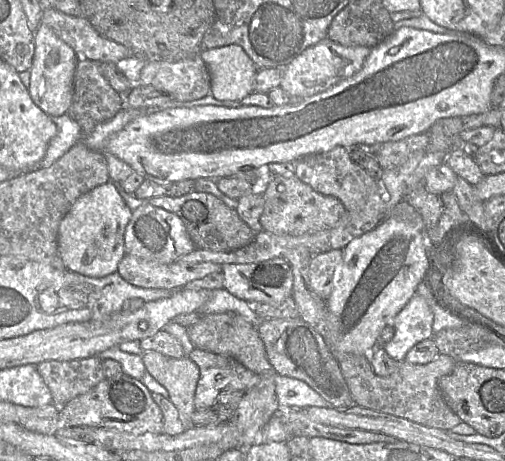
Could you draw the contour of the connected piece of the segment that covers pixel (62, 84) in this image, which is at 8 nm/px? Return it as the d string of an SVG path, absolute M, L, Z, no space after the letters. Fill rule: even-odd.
M40 23L34 32L35 51L29 69L31 77L27 87L33 102L51 117L66 114L72 104L73 85L79 56L46 24Z

